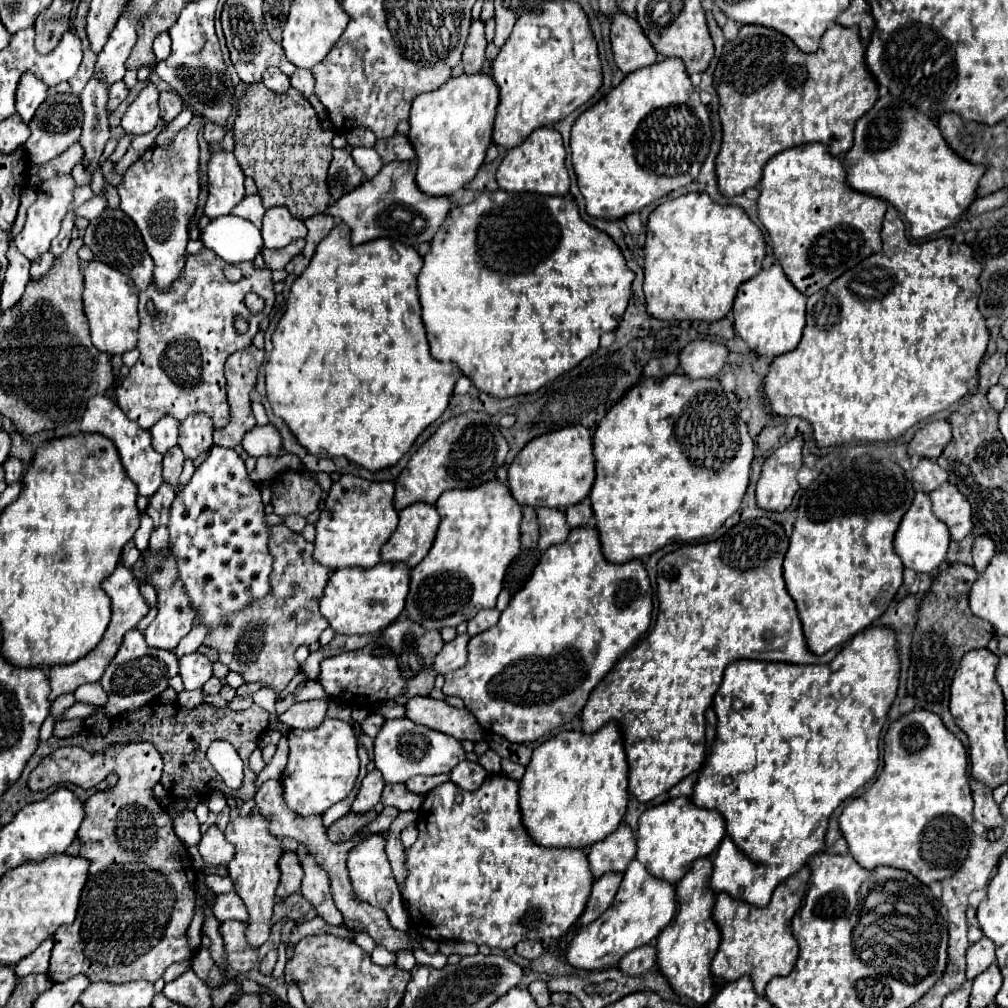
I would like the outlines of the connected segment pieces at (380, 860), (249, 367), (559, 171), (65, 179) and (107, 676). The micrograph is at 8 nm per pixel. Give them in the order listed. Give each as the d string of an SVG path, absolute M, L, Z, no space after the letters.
M380 834L368 836L358 846L354 846L348 856L348 872L350 872L350 880L352 880L352 886L354 886L354 892L358 894L358 898L370 902L376 908L382 908L388 914L388 918L396 930L406 932L410 928L408 912L402 904L402 896L400 896L400 890L398 890L398 884L396 884L396 878L392 874L392 866L390 866L388 854L386 854L384 836L380 836Z
M246 346L244 350L234 352L228 360L226 360L226 380L228 380L228 404L230 404L230 422L226 428L222 430L214 430L214 444L216 446L224 446L224 448L234 448L242 442L244 434L248 430L252 430L256 426L252 408L250 408L250 392L256 386L256 376L258 376L258 368L264 360L264 350L256 348L256 346Z
M550 126L538 128L526 138L526 142L508 150L496 172L498 186L510 192L538 192L538 194L562 196L570 188L570 178L564 160L566 160L566 150L562 146L560 132L556 132Z
M58 176L52 180L46 180L38 186L38 200L36 204L28 210L28 220L24 230L14 238L14 246L20 250L20 254L24 254L26 258L30 258L30 262L36 262L44 252L50 250L50 242L56 238L56 234L60 232L62 226L62 218L66 216L66 210L72 202L72 188L76 186L72 176Z
M130 630L124 636L124 642L104 672L100 684L108 692L108 704L104 712L114 718L116 714L126 714L128 710L140 710L160 694L160 670L178 670L178 658L168 650L156 650L144 642L144 634L140 630Z

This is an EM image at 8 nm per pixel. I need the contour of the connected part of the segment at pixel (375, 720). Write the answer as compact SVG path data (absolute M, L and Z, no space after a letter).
M370 714L364 722L362 722L362 730L370 736L370 738L376 738L376 734L378 734L378 730L380 730L380 726L384 724L384 716L380 716L380 714Z

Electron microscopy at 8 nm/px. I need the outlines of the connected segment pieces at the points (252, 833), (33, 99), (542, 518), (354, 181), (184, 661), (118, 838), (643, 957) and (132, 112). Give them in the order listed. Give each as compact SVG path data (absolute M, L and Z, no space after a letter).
M256 812L248 814L248 816L236 814L228 822L224 834L236 848L236 854L234 854L232 862L228 864L228 874L236 882L236 892L244 900L244 904L250 912L248 930L246 930L248 942L252 946L262 946L270 934L272 906L276 902L276 886L280 882L278 862L284 854L282 842L280 842L280 838L272 838L272 834L268 834L268 818L260 818L260 814L256 814Z
M24 74L16 90L16 112L20 114L20 118L24 122L30 122L32 114L46 100L46 96L48 88L44 86L44 82L40 82L34 74Z
M540 508L536 512L538 512L538 522L540 522L538 548L546 550L548 546L562 544L570 534L570 526L564 518L564 512L562 510L548 510L548 508Z
M334 150L334 158L328 170L328 190L330 202L340 200L344 194L360 186L364 180L364 172L354 164L352 156L344 150Z
M194 652L180 658L180 676L184 680L186 690L196 690L206 684L208 678L212 678L212 662L206 654Z
M132 742L124 746L116 744L106 752L92 754L78 746L64 746L40 762L40 766L30 774L28 786L34 792L67 782L92 788L110 772L120 776L118 784L106 792L94 794L86 802L86 818L78 830L78 838L82 840L80 856L88 858L92 866L88 882L82 890L74 924L60 926L54 934L54 950L48 968L48 976L54 982L66 982L76 974L86 974L92 982L154 982L162 978L170 964L192 962L194 958L186 930L192 922L196 906L196 874L192 872L192 864L182 840L174 832L170 816L154 798L154 786L160 782L162 774L162 760L156 748L148 742Z
M646 944L646 946L640 946L640 948L628 952L622 958L622 962L618 964L618 968L628 976L644 974L644 972L650 972L652 968L656 968L656 958L658 958L656 948L652 944Z
M148 82L148 86L138 94L138 98L128 106L122 116L122 128L126 134L144 134L154 130L160 118L158 112L158 88Z

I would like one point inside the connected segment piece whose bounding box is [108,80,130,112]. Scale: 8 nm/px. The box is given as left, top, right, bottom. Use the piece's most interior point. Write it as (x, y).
(118, 92)

